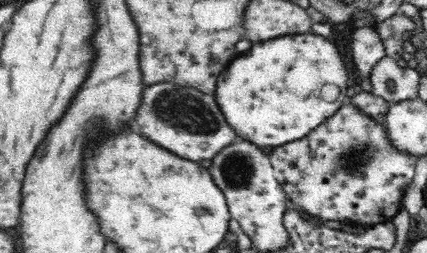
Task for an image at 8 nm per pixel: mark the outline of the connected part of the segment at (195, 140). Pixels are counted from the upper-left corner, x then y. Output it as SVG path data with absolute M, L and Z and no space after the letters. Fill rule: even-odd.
M168 82L147 86L142 94L140 108L136 112L136 124L140 136L144 136L146 140L176 154L180 159L196 163L212 160L222 148L238 140L236 129L230 126L216 102L216 95Z

